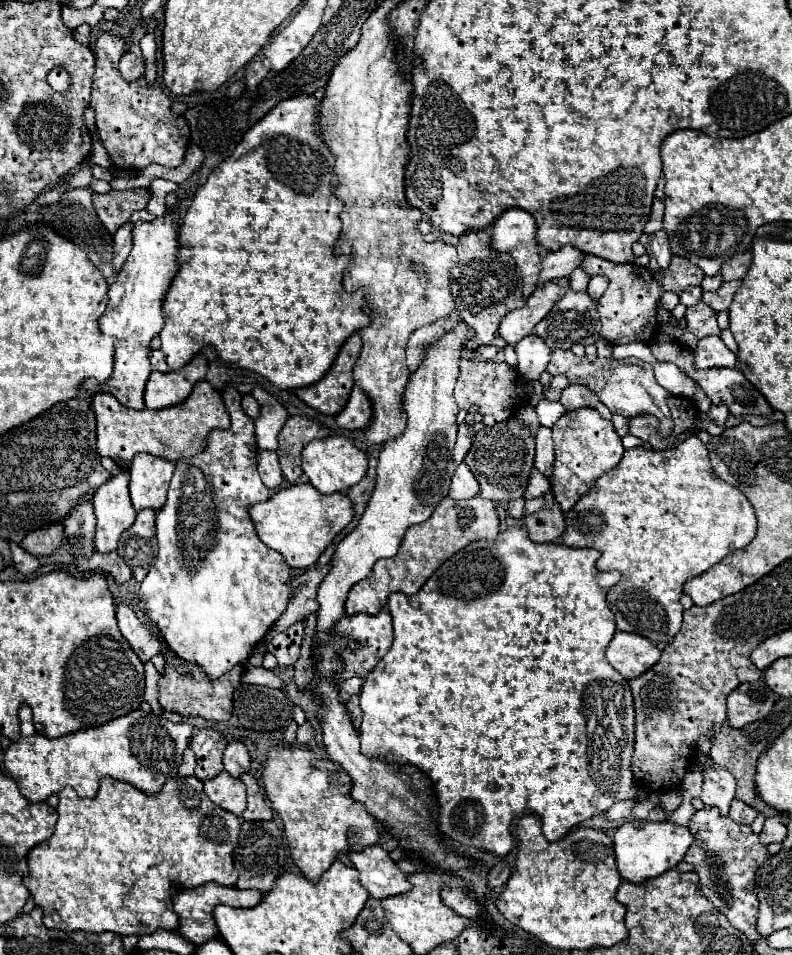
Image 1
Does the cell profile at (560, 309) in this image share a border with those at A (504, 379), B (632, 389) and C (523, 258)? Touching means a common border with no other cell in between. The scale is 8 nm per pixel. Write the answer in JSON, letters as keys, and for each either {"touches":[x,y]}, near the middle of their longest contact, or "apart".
{"A":"apart","B":{"touches":[561,348]},"C":"apart"}

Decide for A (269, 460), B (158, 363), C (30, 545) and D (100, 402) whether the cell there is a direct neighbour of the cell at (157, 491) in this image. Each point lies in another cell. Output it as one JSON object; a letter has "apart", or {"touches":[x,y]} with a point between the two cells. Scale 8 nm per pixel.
{"A":"apart","B":"apart","C":"apart","D":{"touches":[151,454]}}

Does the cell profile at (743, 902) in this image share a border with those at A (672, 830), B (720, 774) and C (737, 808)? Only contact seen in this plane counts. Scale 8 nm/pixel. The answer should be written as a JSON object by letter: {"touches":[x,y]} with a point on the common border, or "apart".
{"A":{"touches":[691,843]},"B":{"touches":[717,808]},"C":{"touches":[738,822]}}

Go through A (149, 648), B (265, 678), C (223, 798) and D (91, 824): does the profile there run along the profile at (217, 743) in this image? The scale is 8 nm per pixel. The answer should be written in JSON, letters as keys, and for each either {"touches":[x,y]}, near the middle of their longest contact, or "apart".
{"A":"apart","B":"apart","C":{"touches":[214,776]},"D":{"touches":[198,778]}}

